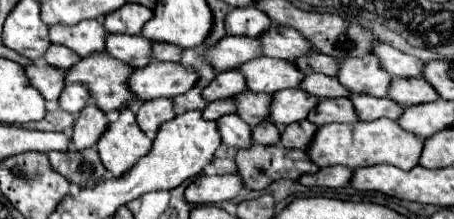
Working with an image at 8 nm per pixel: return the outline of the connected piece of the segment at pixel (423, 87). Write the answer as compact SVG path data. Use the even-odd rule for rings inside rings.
M394 78L388 88L388 98L400 106L412 106L438 100L438 92L424 78Z

